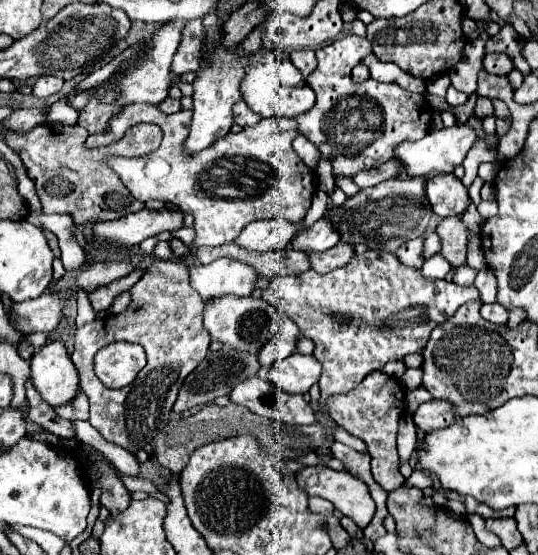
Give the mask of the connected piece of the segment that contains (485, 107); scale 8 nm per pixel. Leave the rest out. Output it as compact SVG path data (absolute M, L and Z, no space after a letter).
M478 97L474 108L474 114L481 119L494 115L494 107L491 100L487 97Z

